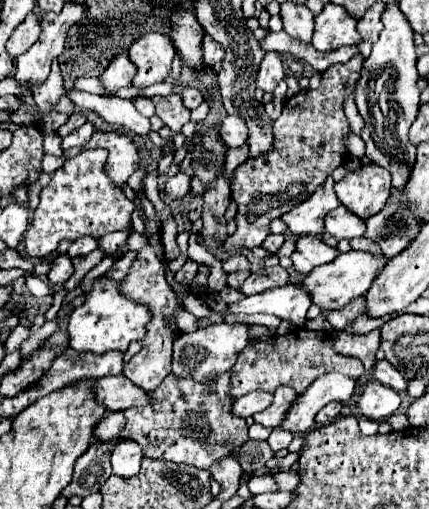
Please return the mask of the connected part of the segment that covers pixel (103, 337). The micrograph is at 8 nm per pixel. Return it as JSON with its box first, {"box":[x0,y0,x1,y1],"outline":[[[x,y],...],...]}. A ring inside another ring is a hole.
{"box":[68,278,150,354],"outline":[[[108,278],[94,280],[92,290],[86,294],[86,302],[72,310],[68,332],[70,332],[70,346],[76,352],[94,352],[104,354],[110,350],[128,350],[132,340],[140,340],[146,334],[146,324],[150,320],[150,312],[146,306],[138,306],[128,298],[118,294],[118,282]]]}

